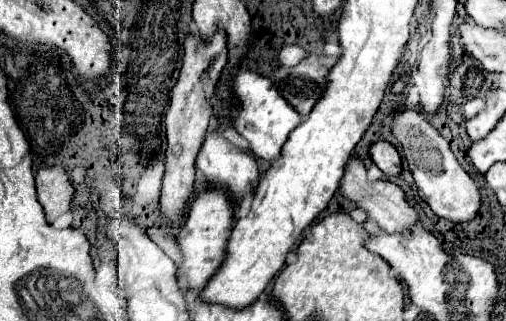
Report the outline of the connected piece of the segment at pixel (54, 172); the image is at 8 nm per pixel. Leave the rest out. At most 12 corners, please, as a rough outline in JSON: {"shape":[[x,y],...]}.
{"shape":[[61,167],[35,173],[37,199],[53,223],[71,209],[73,187]]}

